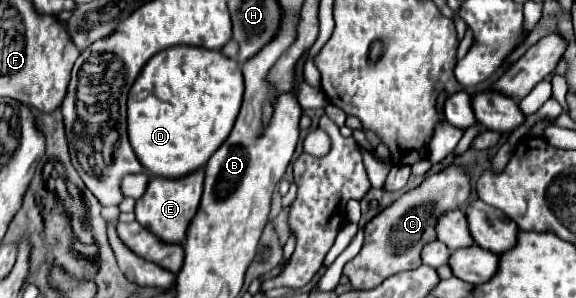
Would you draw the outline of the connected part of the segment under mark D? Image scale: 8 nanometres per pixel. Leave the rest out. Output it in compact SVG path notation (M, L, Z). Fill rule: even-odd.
M172 46L154 54L128 92L128 138L144 170L160 178L180 178L202 166L220 148L234 126L242 104L240 66L218 50L200 46Z

